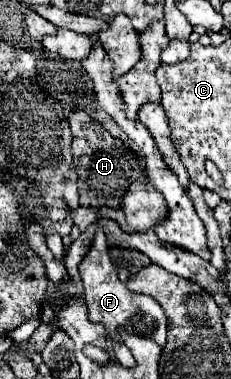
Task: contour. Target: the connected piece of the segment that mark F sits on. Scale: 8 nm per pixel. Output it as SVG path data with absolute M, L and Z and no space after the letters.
M98 229L94 233L94 241L90 251L86 253L86 257L82 259L82 263L78 265L82 283L84 283L84 293L86 293L86 305L88 305L88 319L92 323L102 323L108 331L110 337L118 335L118 329L126 327L128 331L132 331L134 335L140 337L154 337L156 343L164 345L166 343L166 315L162 311L162 307L148 295L132 295L126 285L118 279L110 253L108 253L108 245L104 239L104 233Z

